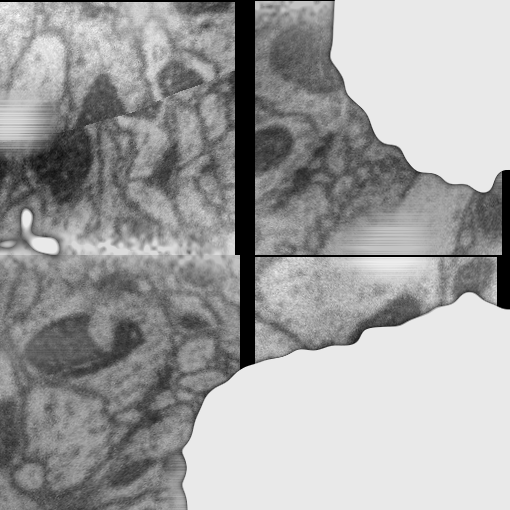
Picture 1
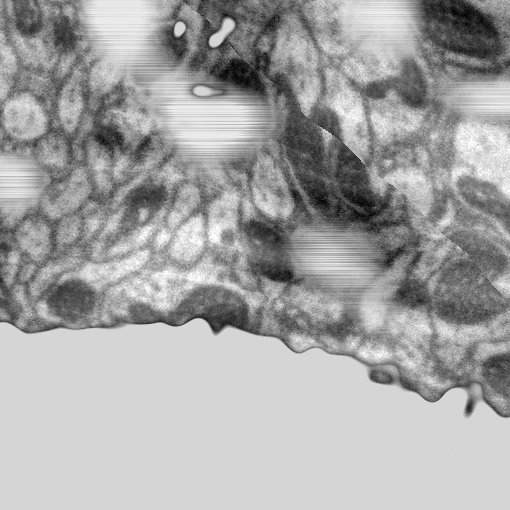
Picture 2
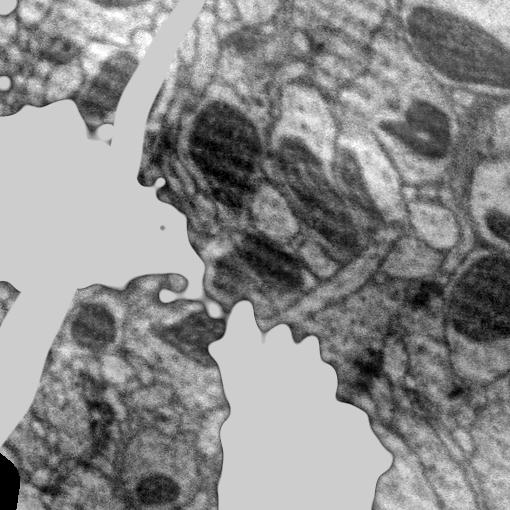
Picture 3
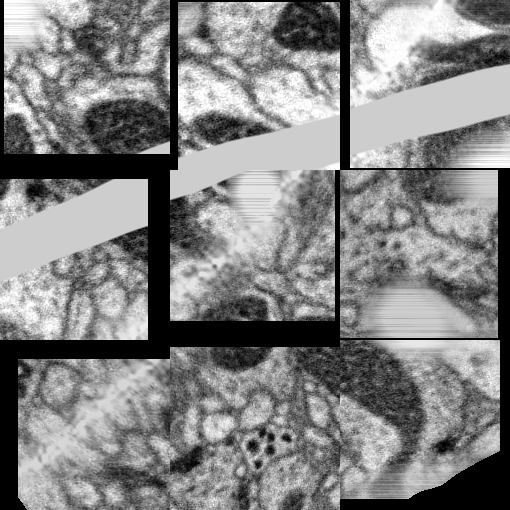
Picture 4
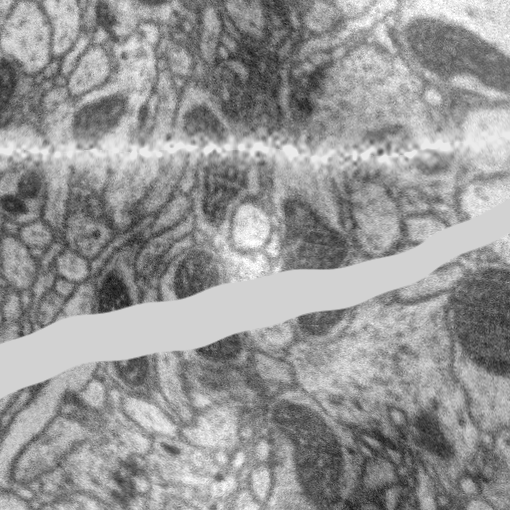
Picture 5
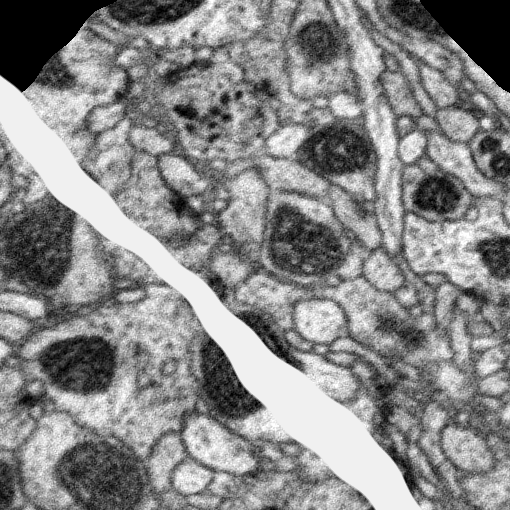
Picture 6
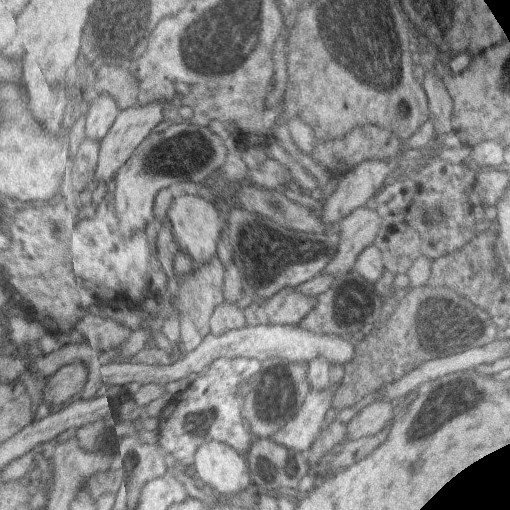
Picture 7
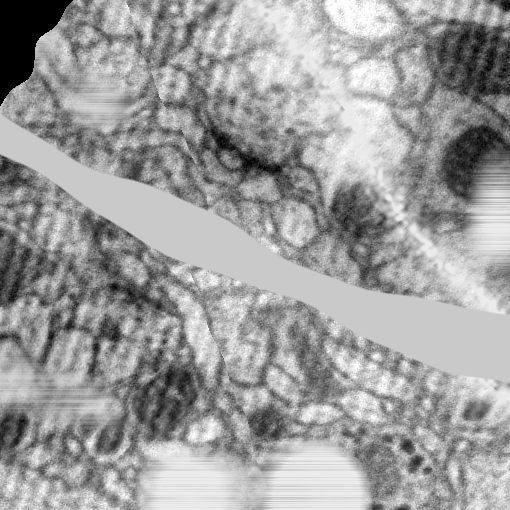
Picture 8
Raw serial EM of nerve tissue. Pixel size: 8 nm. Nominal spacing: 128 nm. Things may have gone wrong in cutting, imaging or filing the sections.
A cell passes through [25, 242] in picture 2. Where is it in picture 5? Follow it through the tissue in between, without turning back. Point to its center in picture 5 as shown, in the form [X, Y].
[70, 265]

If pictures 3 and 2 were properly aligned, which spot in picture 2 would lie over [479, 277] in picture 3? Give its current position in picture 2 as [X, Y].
[468, 267]

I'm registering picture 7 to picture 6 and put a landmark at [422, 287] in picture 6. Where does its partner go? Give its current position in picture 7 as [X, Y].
[203, 354]

